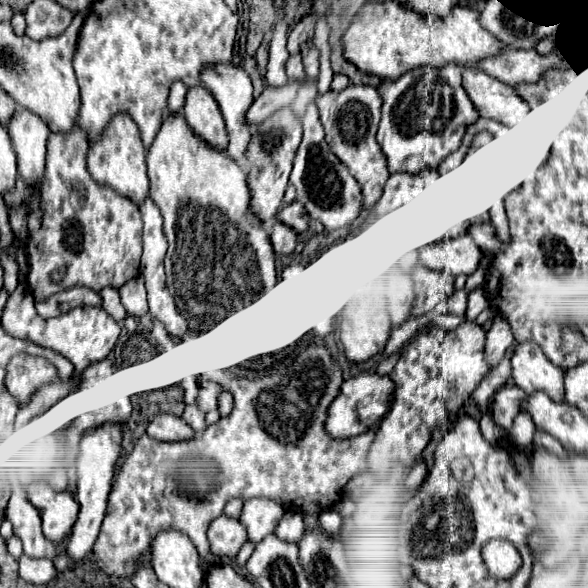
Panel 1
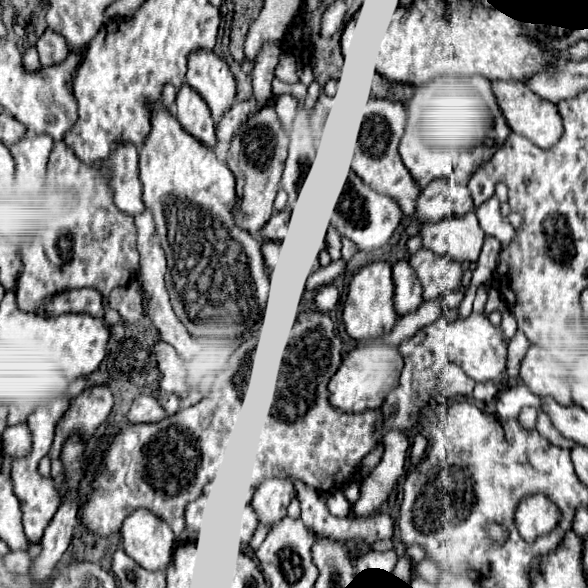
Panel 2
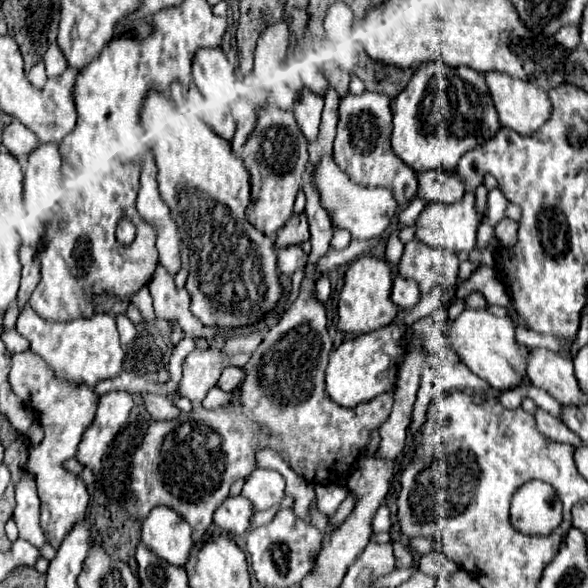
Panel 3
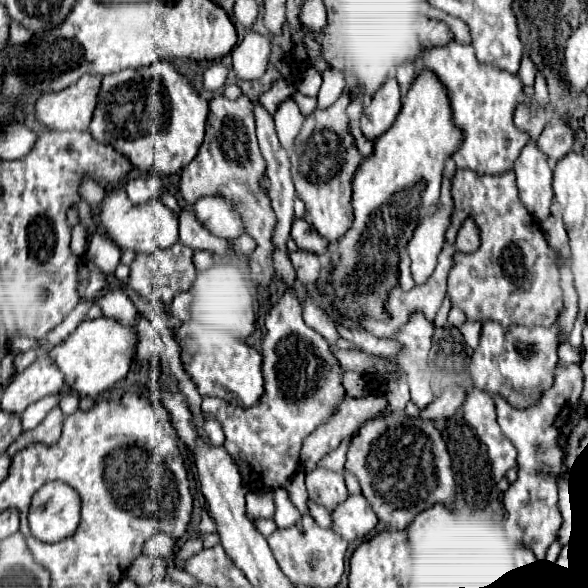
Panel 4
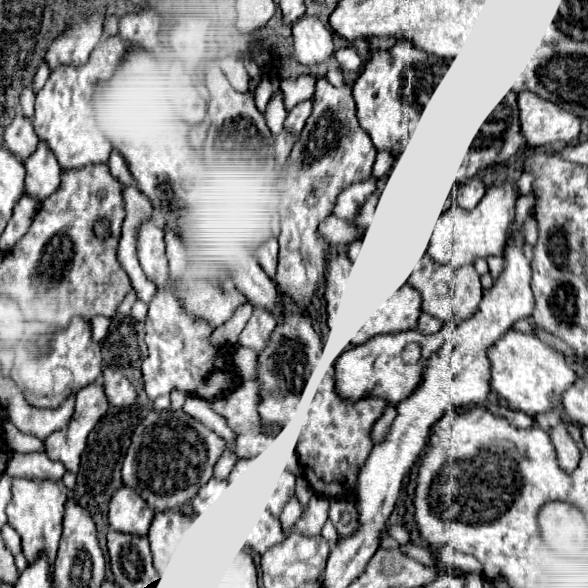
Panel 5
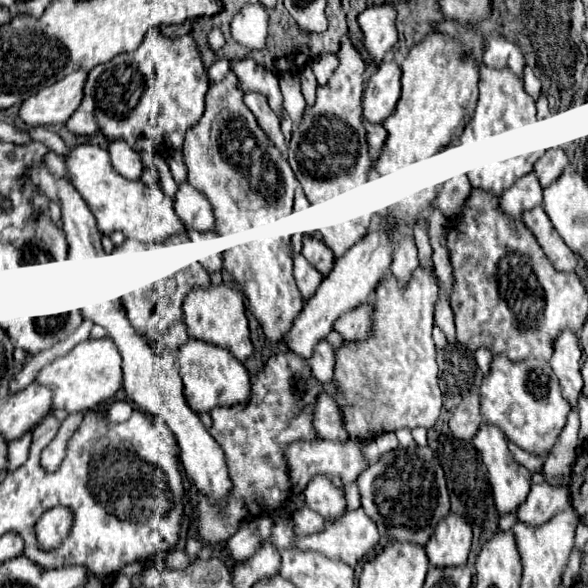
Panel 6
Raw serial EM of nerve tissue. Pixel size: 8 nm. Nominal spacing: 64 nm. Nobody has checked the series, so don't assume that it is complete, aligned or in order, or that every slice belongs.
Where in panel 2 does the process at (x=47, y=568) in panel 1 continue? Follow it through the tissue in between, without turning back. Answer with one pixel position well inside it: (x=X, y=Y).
(x=19, y=563)

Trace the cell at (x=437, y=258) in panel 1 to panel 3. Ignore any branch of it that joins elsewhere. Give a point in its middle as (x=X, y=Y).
(x=454, y=227)

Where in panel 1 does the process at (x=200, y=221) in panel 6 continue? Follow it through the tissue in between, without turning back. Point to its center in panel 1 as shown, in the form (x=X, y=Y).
(x=333, y=196)

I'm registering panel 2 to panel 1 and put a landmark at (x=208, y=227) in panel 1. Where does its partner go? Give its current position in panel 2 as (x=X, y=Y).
(x=203, y=236)

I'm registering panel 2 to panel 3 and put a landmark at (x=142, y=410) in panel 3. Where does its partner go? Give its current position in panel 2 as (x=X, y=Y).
(x=122, y=411)

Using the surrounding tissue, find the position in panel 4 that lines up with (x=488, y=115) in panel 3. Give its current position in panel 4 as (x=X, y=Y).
(x=106, y=119)

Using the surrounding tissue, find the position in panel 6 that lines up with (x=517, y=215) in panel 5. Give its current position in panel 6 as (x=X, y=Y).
(x=75, y=186)

